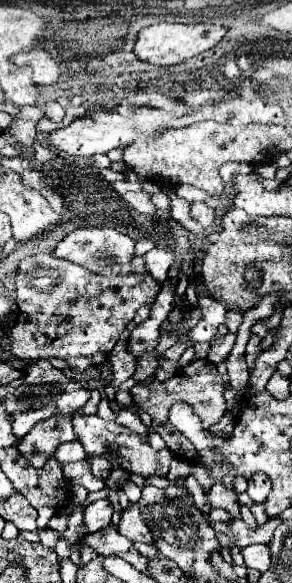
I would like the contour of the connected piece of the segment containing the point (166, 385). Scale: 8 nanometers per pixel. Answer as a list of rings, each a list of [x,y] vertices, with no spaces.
[[[196,359],[192,363],[188,363],[186,367],[182,367],[182,371],[178,371],[172,379],[160,383],[160,381],[142,381],[138,385],[134,385],[130,389],[130,393],[134,395],[134,401],[138,403],[138,407],[142,411],[146,411],[152,421],[154,421],[154,431],[160,433],[160,437],[166,441],[168,449],[174,453],[176,459],[182,459],[182,461],[190,461],[194,457],[198,457],[194,445],[176,429],[168,423],[168,411],[174,403],[178,401],[184,401],[188,403],[194,413],[200,417],[202,421],[202,427],[204,429],[210,429],[214,423],[218,423],[222,419],[222,415],[226,413],[226,401],[224,401],[224,383],[222,383],[222,375],[218,373],[218,369],[208,361],[208,359]]]

